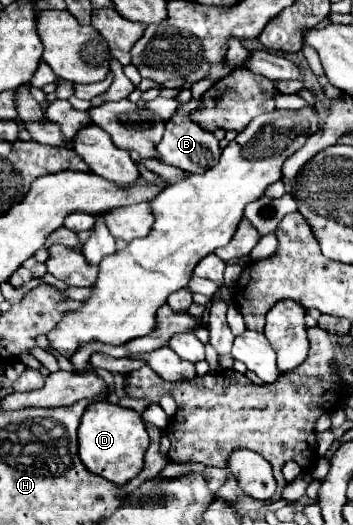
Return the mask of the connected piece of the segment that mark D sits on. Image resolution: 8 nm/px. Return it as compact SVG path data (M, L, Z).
M100 400L92 402L86 408L78 428L78 444L80 444L78 454L82 464L86 464L86 470L120 486L142 472L144 454L148 450L150 440L138 412L112 404L108 400Z

